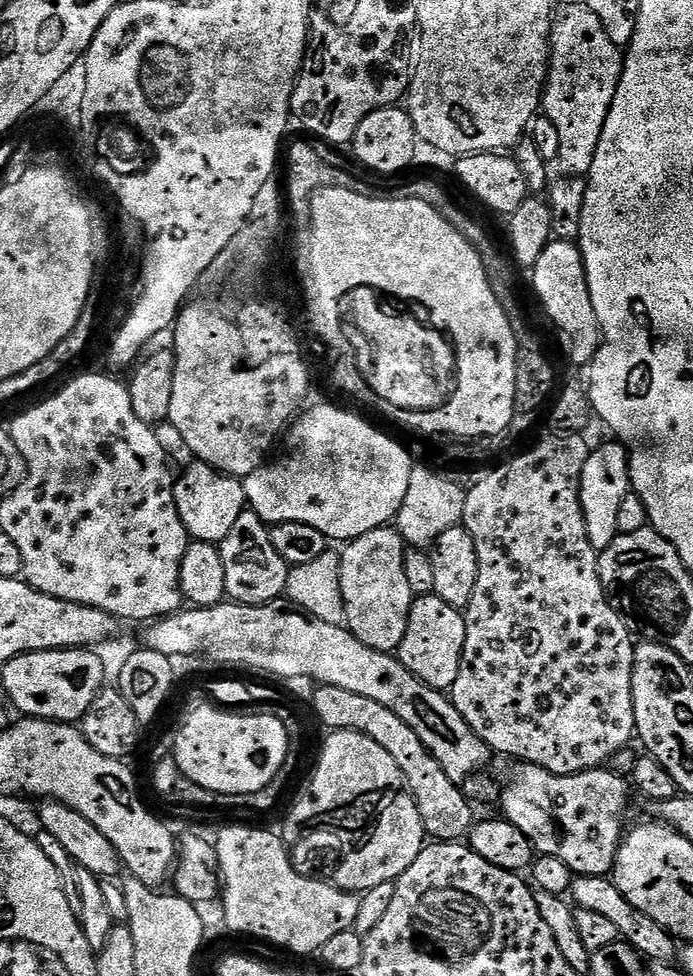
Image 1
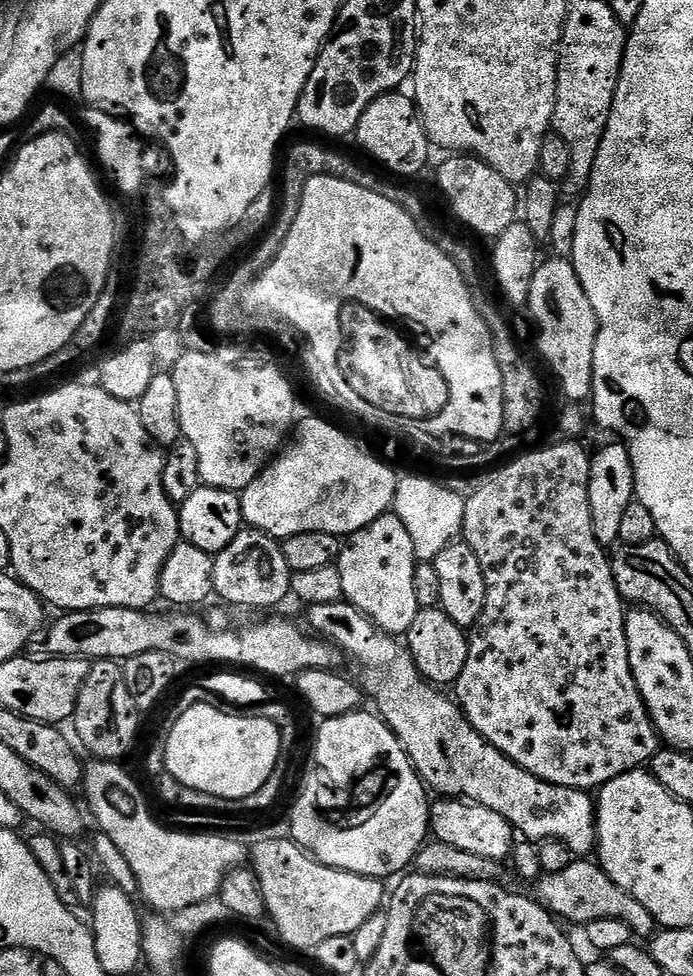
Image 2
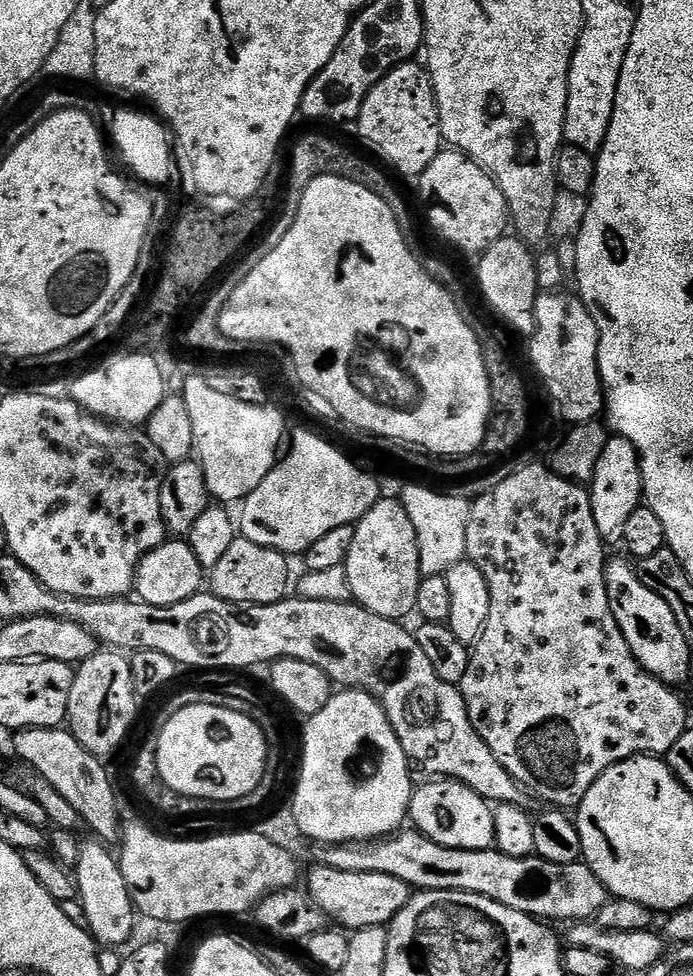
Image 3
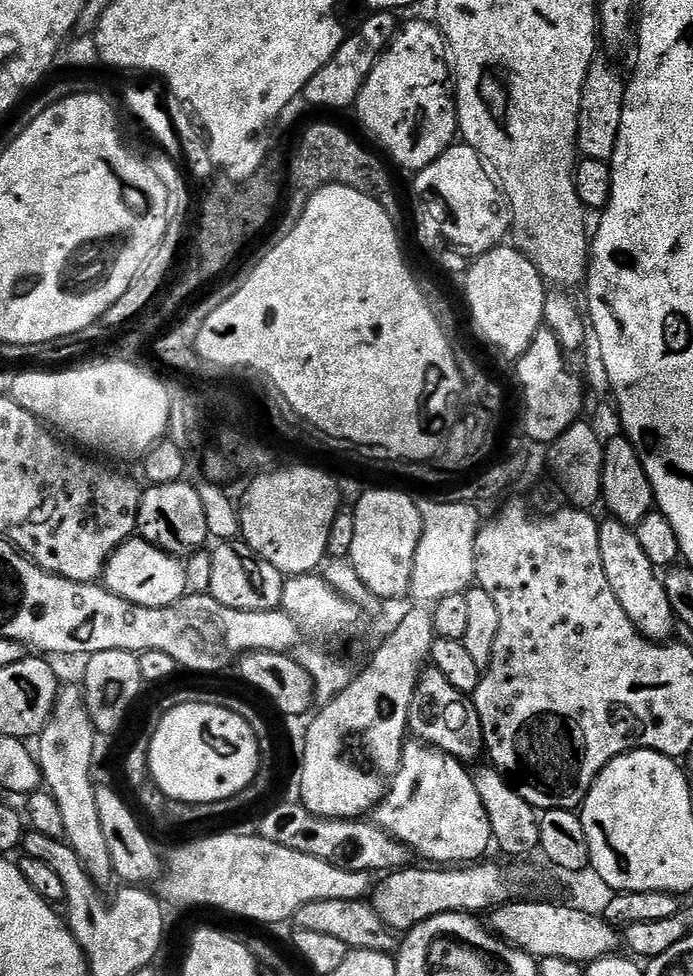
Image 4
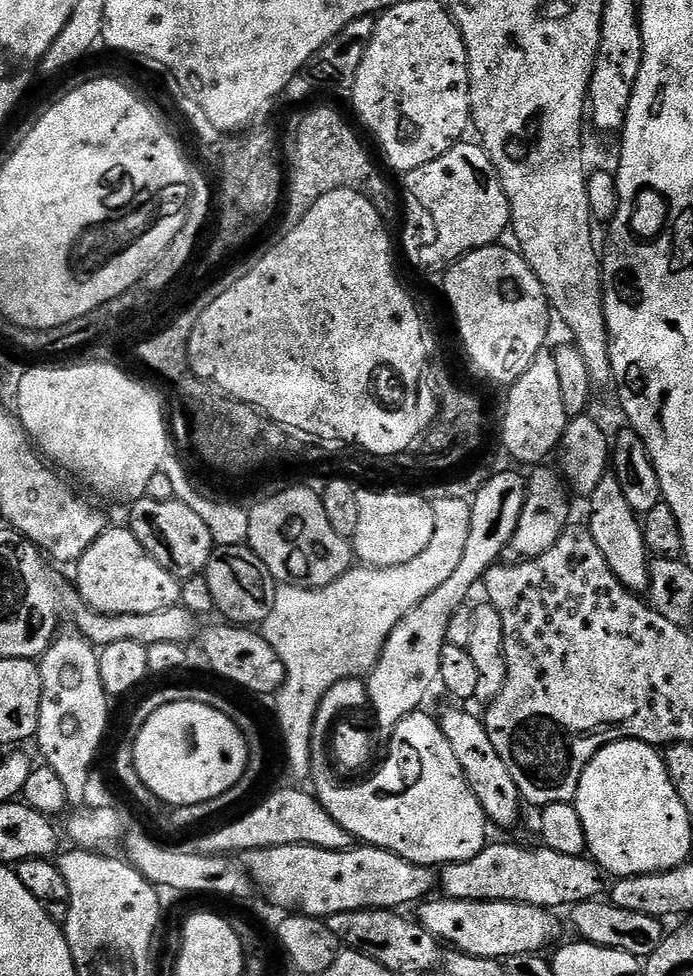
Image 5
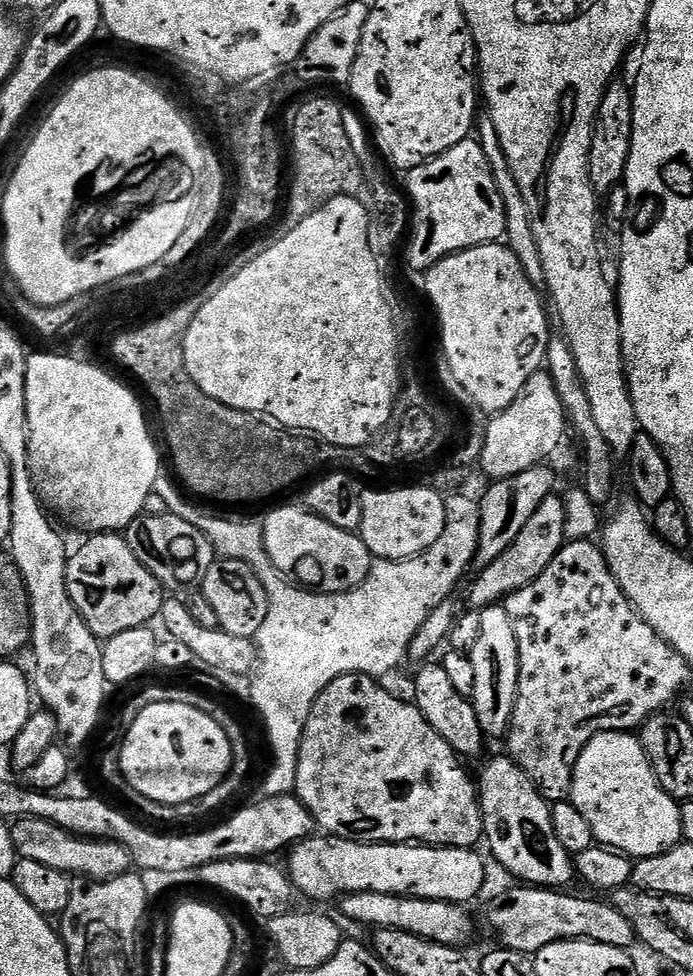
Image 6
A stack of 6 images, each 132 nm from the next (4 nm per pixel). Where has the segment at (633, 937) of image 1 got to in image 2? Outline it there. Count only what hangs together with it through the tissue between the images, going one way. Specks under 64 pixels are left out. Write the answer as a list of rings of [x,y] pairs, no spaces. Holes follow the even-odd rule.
[[[576,858],[573,859],[570,866],[566,866],[566,870],[541,875],[540,879],[535,881],[534,888],[536,888],[537,896],[535,899],[540,907],[547,908],[553,916],[561,921],[569,920],[572,924],[583,926],[598,918],[614,918],[618,922],[630,926],[632,935],[636,938],[640,938],[640,936],[651,938],[658,931],[654,914],[650,914],[650,910],[646,910],[646,906],[642,906],[642,902],[638,902],[638,898],[634,898],[626,890],[617,886],[604,873],[604,869],[600,867],[599,863],[593,862],[591,859]]]

